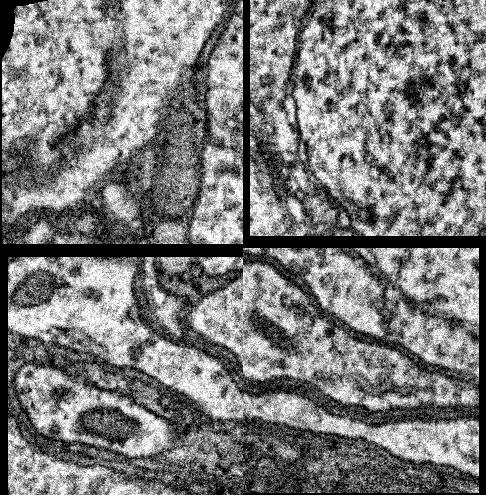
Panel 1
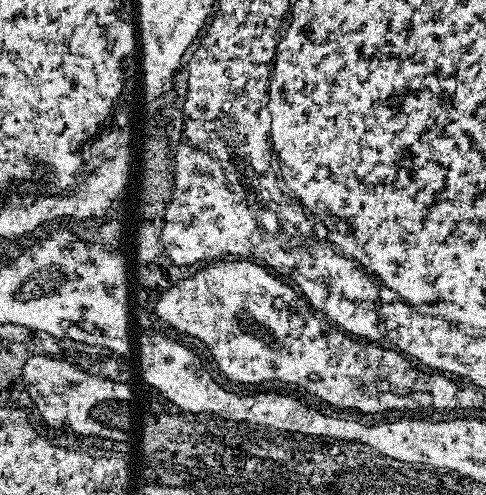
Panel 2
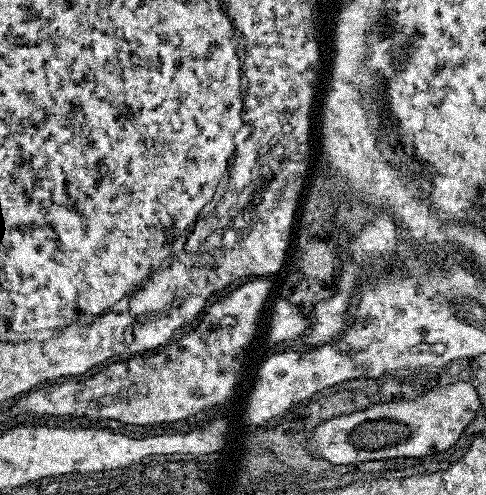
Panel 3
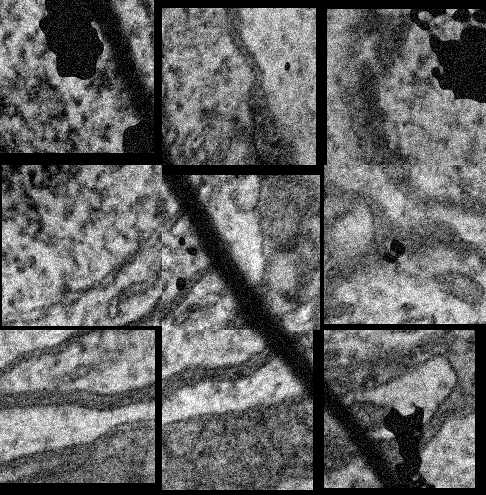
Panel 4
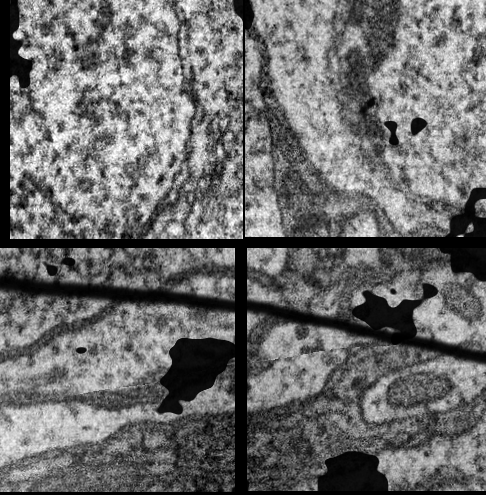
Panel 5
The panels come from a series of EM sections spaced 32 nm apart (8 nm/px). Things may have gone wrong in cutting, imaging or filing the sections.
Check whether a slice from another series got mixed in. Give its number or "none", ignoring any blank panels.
none

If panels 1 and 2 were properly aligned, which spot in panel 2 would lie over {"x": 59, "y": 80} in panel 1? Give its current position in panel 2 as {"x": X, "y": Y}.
{"x": 73, "y": 85}

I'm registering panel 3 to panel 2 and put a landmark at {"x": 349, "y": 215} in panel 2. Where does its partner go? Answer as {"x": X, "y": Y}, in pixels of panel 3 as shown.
{"x": 153, "y": 226}

